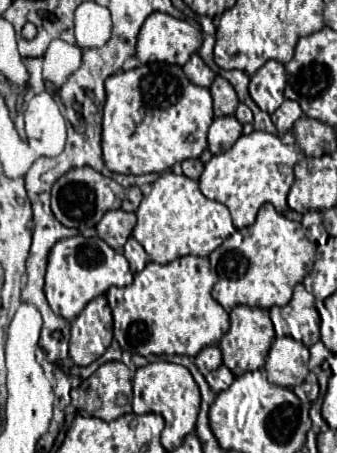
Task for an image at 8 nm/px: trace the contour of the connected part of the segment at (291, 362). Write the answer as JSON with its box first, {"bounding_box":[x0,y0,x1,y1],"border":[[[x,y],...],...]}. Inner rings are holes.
{"bounding_box":[265,338,310,388],"border":[[[277,338],[271,344],[265,370],[271,384],[295,388],[309,374],[308,362],[310,353],[308,347],[293,338]]]}

